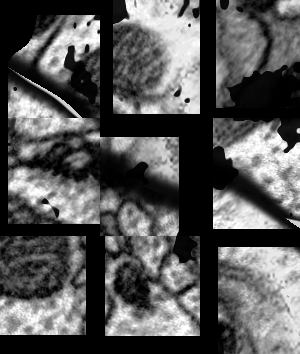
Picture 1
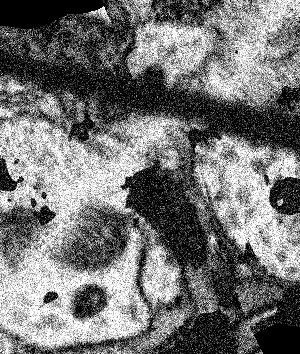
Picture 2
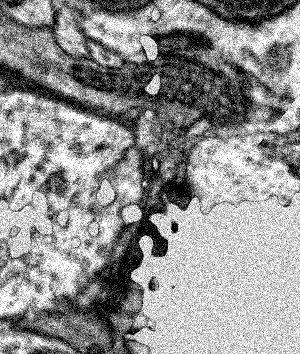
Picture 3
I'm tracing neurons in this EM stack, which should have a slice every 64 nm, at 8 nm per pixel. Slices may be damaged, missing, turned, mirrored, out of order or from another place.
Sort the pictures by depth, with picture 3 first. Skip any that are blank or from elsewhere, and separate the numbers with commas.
3, 2, 1

